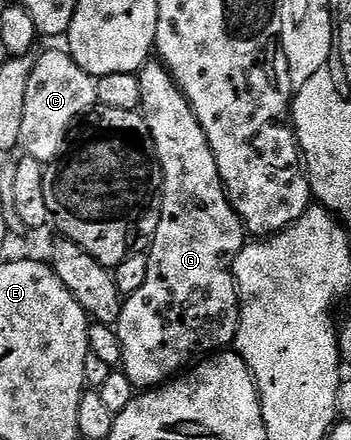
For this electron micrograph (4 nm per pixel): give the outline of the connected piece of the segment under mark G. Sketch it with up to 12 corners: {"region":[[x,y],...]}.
{"region":[[141,69],[161,166],[147,282],[115,327],[134,389],[228,349],[245,223],[169,69]]}

